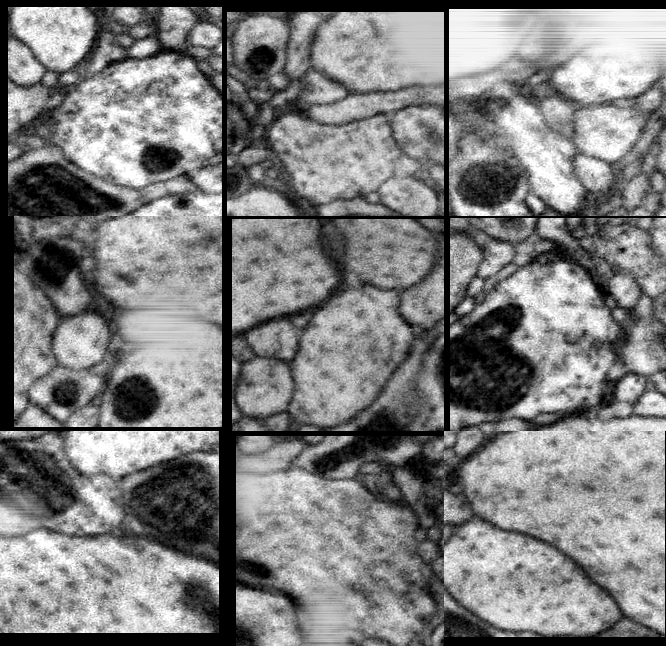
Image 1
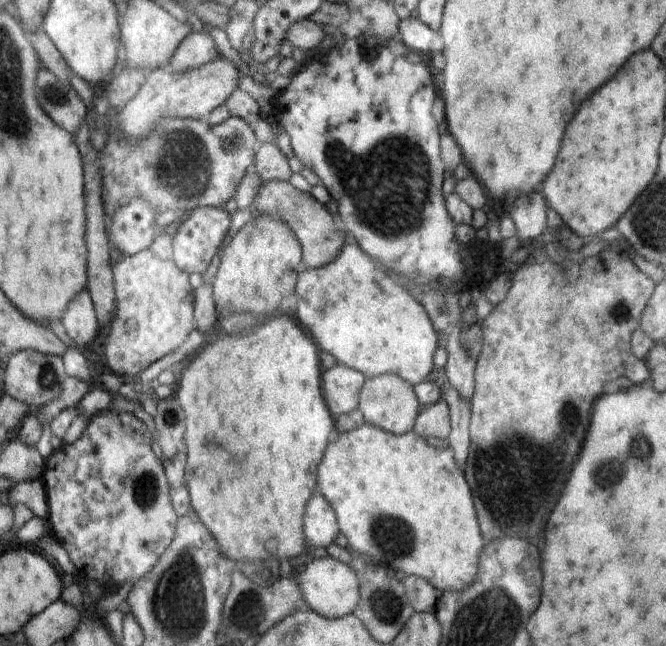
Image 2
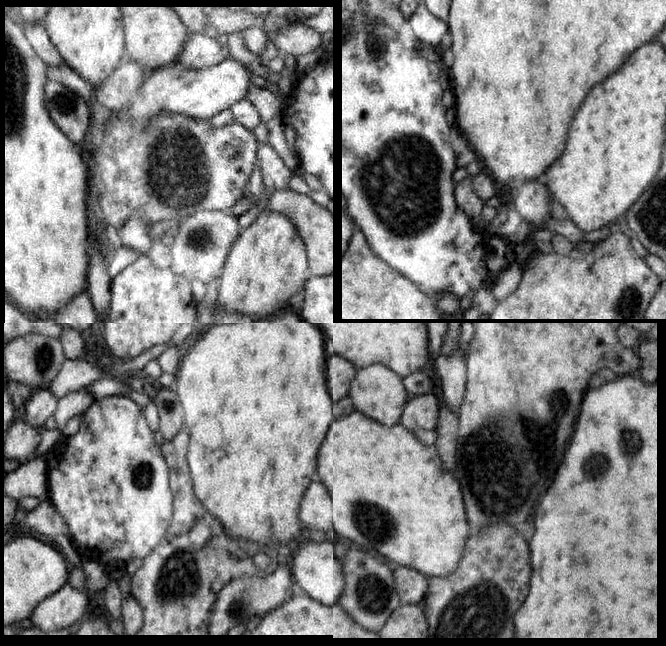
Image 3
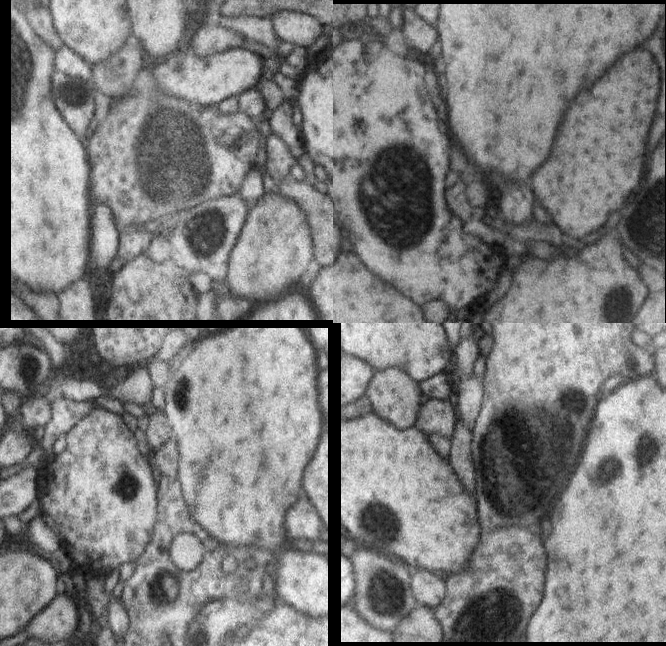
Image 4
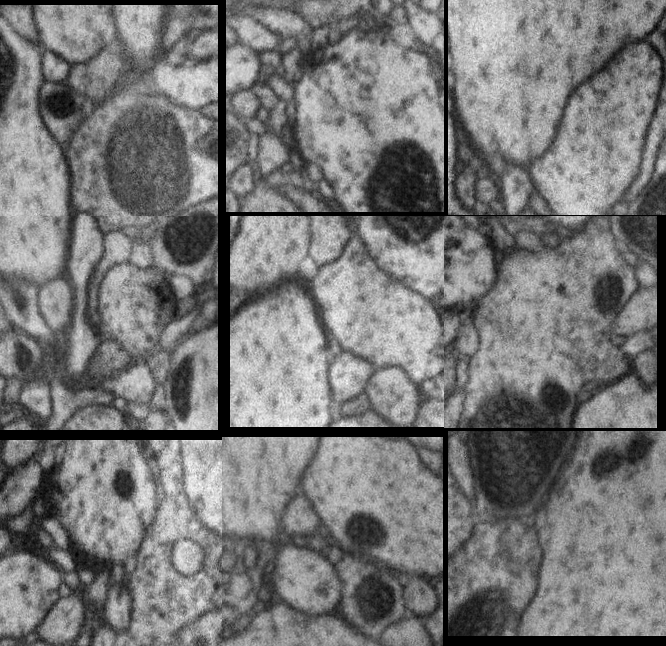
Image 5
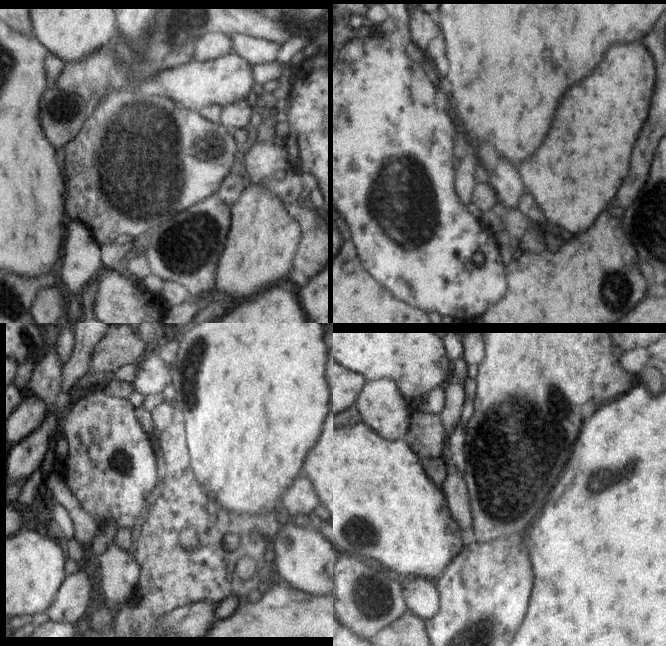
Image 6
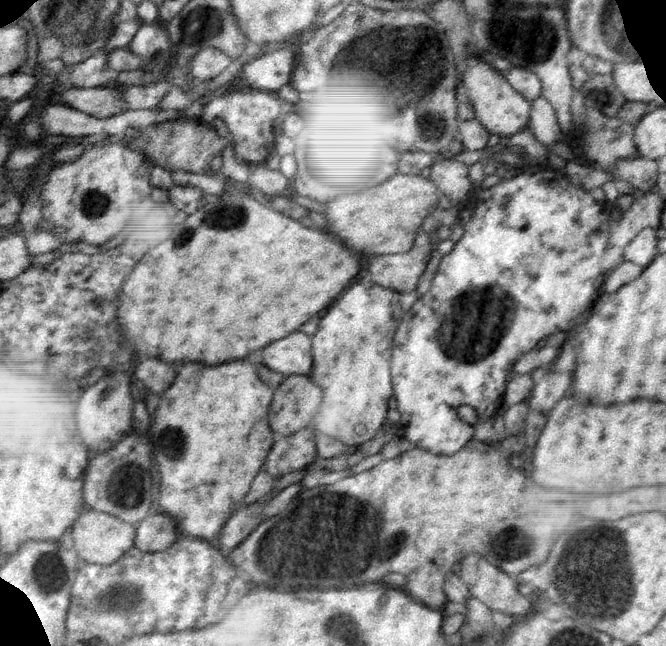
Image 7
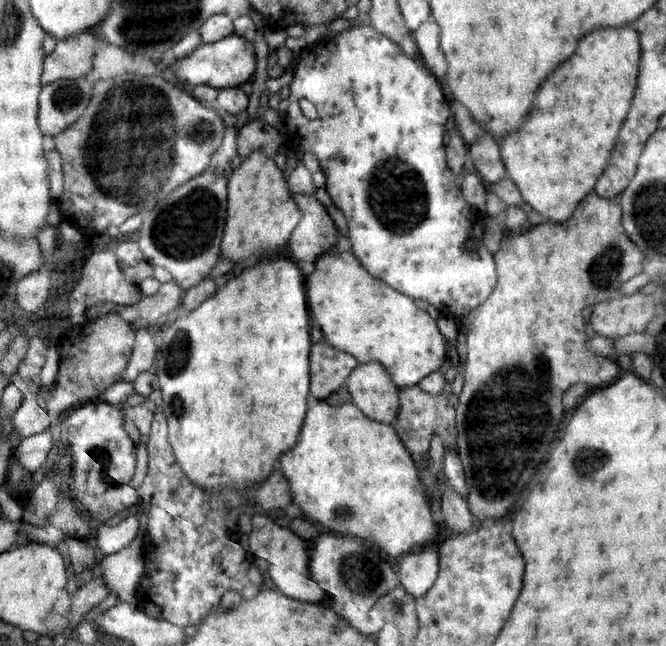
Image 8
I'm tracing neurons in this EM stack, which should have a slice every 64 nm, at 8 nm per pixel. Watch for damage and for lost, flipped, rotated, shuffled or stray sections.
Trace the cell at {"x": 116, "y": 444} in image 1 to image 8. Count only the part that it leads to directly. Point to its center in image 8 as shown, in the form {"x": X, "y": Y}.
{"x": 351, "y": 474}

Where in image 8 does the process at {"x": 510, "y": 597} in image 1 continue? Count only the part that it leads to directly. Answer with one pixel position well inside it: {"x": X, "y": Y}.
{"x": 556, "y": 160}

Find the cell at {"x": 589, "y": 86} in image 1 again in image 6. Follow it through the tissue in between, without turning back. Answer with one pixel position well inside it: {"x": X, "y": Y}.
{"x": 71, "y": 13}

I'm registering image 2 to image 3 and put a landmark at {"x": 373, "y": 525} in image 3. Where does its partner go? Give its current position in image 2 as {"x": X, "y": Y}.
{"x": 383, "y": 533}

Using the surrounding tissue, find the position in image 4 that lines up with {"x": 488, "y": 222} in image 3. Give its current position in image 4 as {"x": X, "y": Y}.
{"x": 479, "y": 231}

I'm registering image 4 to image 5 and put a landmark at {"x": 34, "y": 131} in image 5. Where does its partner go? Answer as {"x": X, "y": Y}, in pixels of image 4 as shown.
{"x": 49, "y": 123}

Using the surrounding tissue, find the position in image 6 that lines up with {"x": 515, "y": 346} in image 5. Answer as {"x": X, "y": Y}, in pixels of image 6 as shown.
{"x": 524, "y": 359}

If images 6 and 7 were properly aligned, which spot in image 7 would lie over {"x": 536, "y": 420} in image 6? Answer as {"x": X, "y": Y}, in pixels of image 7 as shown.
{"x": 361, "y": 543}

